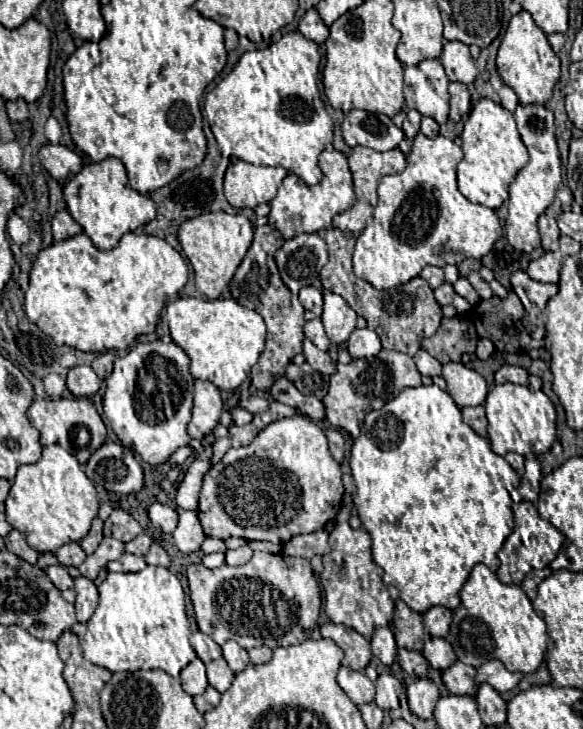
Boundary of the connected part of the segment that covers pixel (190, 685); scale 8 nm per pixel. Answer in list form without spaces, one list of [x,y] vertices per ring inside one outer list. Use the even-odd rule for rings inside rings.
[[[201,659],[191,661],[183,671],[181,671],[181,685],[189,695],[201,695],[207,689],[207,675],[205,675],[205,665]]]

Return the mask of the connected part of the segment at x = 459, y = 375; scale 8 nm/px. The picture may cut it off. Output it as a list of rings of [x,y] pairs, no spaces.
[[[449,361],[443,365],[443,379],[447,381],[449,395],[459,407],[475,407],[485,403],[487,383],[477,371],[465,367],[463,363]]]

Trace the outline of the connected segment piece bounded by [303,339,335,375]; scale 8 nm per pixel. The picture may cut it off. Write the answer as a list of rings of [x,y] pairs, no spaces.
[[[305,339],[303,353],[305,353],[307,363],[309,363],[315,371],[319,371],[319,373],[327,373],[327,375],[331,375],[331,373],[335,371],[335,365],[333,365],[333,361],[331,361],[329,353],[327,353],[327,351],[317,349],[309,339]]]

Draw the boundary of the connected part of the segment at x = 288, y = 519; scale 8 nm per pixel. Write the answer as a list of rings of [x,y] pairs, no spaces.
[[[293,415],[269,423],[259,435],[245,447],[229,449],[221,463],[211,465],[203,479],[199,499],[199,521],[207,537],[221,541],[229,537],[243,537],[247,541],[271,541],[285,543],[295,535],[313,533],[335,519],[341,509],[343,497],[343,473],[327,447],[323,429],[305,415]]]

